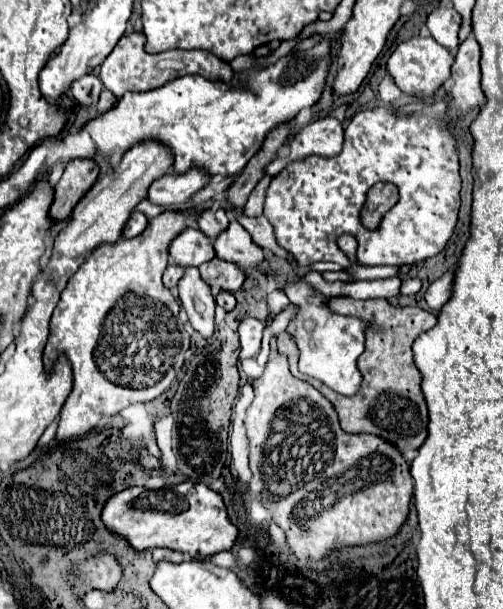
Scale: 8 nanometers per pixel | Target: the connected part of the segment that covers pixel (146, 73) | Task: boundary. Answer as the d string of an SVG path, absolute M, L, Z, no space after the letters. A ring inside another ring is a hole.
M142 33L124 35L120 39L120 45L116 45L114 51L106 57L102 83L116 97L122 97L126 91L152 91L152 89L158 89L164 83L168 83L172 79L178 79L178 77L184 77L184 75L202 75L210 81L230 81L232 75L234 75L232 67L226 61L218 59L216 55L212 55L208 51L202 51L202 49L194 49L194 51L174 49L174 51L150 55L150 53L144 51L144 41L146 41L146 37Z

